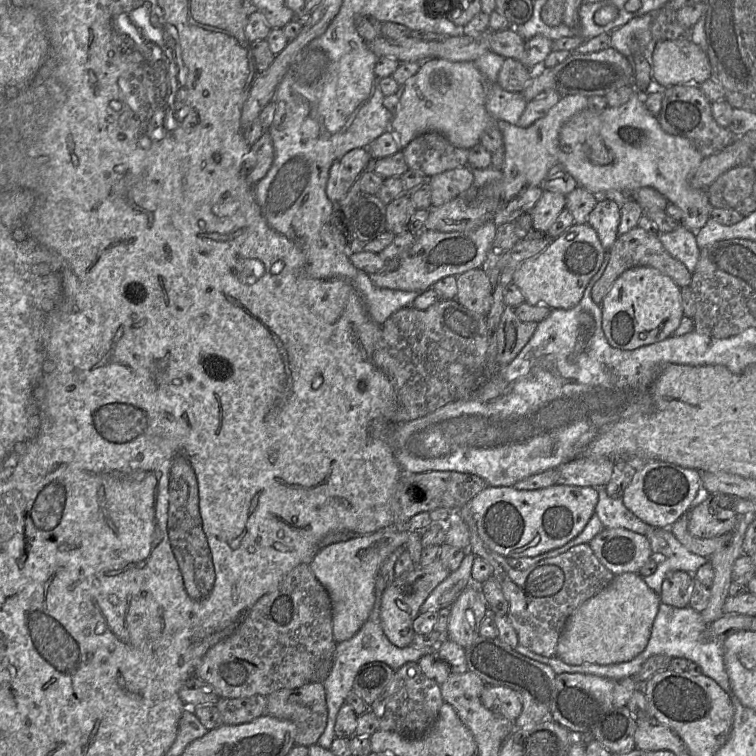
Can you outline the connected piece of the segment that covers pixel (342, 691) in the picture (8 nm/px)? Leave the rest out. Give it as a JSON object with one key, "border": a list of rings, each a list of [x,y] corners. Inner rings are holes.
{"border":[[[379,570],[375,584],[376,599],[367,621],[352,638],[345,640],[344,642],[337,643],[336,645],[336,649],[333,654],[333,667],[329,675],[322,682],[326,691],[328,720],[327,726],[323,734],[318,739],[317,744],[323,748],[330,750],[331,744],[336,738],[334,728],[337,714],[340,708],[345,704],[346,697],[352,691],[354,679],[362,666],[371,662],[384,662],[396,671],[407,662],[418,662],[424,655],[435,653],[435,648],[433,647],[415,648],[413,646],[408,646],[405,648],[399,648],[389,641],[387,636],[384,634],[380,620],[382,596],[387,587],[385,578],[382,579]]]}

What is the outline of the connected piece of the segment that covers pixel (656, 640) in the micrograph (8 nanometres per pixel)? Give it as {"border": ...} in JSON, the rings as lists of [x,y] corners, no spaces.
{"border":[[[661,603],[652,626],[651,636],[647,647],[642,653],[640,653],[638,656],[628,662],[621,662],[617,664],[584,663],[581,665],[570,665],[563,662],[560,658],[556,656],[545,657],[527,649],[520,644],[518,644],[514,648],[514,650],[522,654],[523,656],[550,666],[555,674],[583,673],[604,678],[611,678],[614,680],[620,680],[627,677],[636,677],[642,665],[651,656],[665,655],[672,658],[686,658],[689,661],[698,664],[701,667],[702,674],[712,678],[713,680],[718,679],[718,682],[721,683],[725,688],[729,688],[731,691],[731,698],[733,702],[737,702],[737,697],[732,691],[729,677],[725,668],[722,647],[723,642],[713,641],[709,637],[706,637],[706,630],[708,626],[709,625],[703,620],[702,614],[695,611],[693,608],[691,608],[691,606],[687,606],[684,608],[674,608],[664,603]]]}

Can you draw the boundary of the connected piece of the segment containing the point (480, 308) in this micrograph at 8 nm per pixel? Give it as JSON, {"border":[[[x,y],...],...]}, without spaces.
{"border":[[[481,268],[457,276],[456,300],[467,309],[487,316],[493,302],[494,287]]]}

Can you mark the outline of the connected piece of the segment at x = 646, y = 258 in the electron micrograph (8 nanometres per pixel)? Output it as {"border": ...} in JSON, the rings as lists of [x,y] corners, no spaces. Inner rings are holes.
{"border":[[[636,226],[620,235],[609,249],[610,261],[602,277],[592,288],[592,299],[596,304],[603,302],[614,282],[628,269],[636,267],[651,267],[670,277],[680,288],[689,287],[692,274],[680,261],[673,258],[664,248],[657,235]]]}

